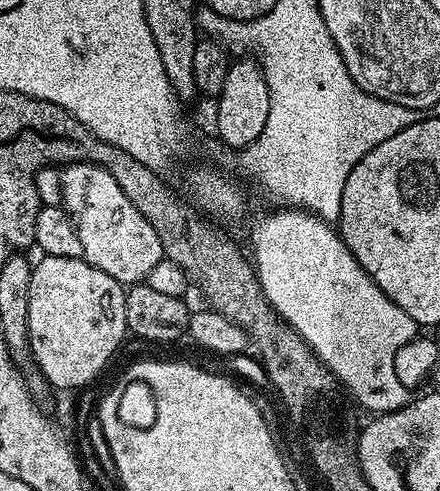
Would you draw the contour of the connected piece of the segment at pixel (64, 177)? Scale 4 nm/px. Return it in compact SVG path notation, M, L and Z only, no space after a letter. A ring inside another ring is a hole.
M66 164L61 172L61 203L73 217L79 242L83 242L83 258L91 266L103 270L122 286L142 283L155 262L163 258L159 234L151 230L151 222L131 206L127 194L119 190L119 182L97 164Z

